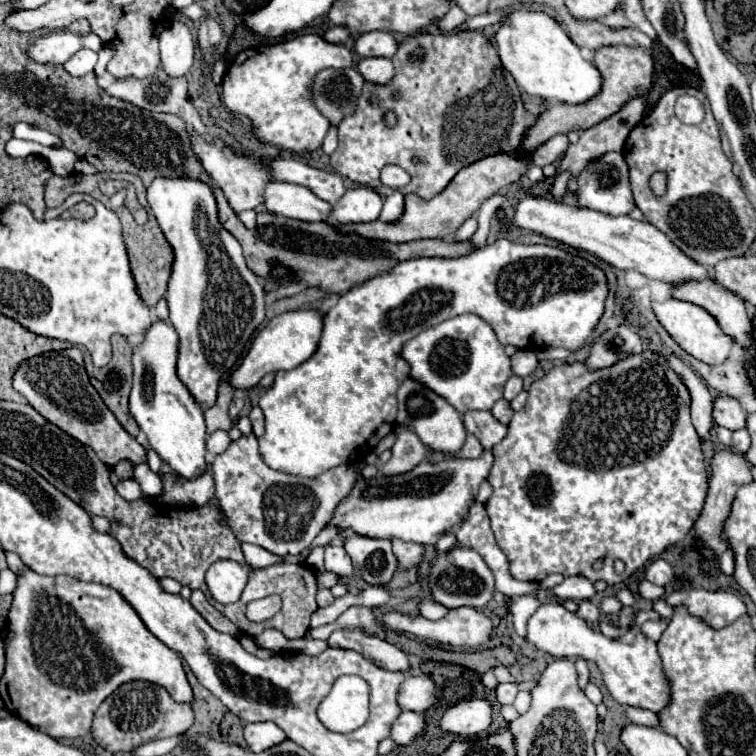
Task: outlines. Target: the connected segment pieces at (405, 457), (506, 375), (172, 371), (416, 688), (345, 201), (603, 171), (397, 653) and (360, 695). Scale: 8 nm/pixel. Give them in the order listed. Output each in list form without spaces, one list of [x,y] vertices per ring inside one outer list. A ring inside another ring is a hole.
[[[396,427],[396,443],[392,447],[392,459],[384,465],[380,465],[380,475],[402,475],[412,471],[418,463],[422,463],[428,457],[426,445],[418,439],[416,433],[404,431],[404,427]]]
[[[474,313],[458,315],[420,331],[402,345],[400,357],[410,363],[410,377],[414,381],[444,397],[462,415],[474,409],[490,411],[512,377],[504,345],[498,341],[492,325]]]
[[[156,319],[144,341],[134,349],[134,385],[130,395],[130,413],[140,429],[148,435],[150,447],[166,461],[182,479],[196,479],[206,473],[206,425],[200,405],[188,395],[188,389],[176,379],[176,331],[168,323]]]
[[[406,675],[404,683],[400,687],[400,693],[398,693],[398,703],[402,709],[424,713],[426,709],[430,709],[436,703],[434,689],[436,689],[436,685],[430,677]]]
[[[354,187],[332,209],[332,221],[336,223],[370,223],[380,217],[384,199],[370,187]]]
[[[606,153],[598,157],[596,161],[590,161],[582,173],[578,175],[578,189],[572,193],[576,199],[576,205],[602,211],[608,215],[626,215],[634,209],[634,197],[630,191],[630,179],[628,179],[628,165],[624,161],[622,153]]]
[[[334,631],[328,639],[330,647],[340,649],[352,649],[360,655],[364,655],[368,661],[372,661],[376,667],[386,671],[408,671],[410,661],[404,651],[394,647],[392,643],[364,635],[364,631]]]
[[[342,675],[318,707],[318,719],[334,733],[352,733],[368,721],[368,683],[358,675]]]

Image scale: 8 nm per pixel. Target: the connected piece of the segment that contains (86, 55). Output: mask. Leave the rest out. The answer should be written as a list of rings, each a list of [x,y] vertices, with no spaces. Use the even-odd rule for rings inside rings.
[[[78,51],[66,65],[64,69],[70,73],[70,75],[76,75],[76,77],[82,77],[86,73],[90,73],[96,65],[96,59],[98,59],[98,53],[96,51]]]

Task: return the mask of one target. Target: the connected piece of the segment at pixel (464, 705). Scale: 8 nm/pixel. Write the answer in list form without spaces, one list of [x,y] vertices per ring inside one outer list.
[[[472,699],[472,701],[460,701],[458,705],[450,707],[442,721],[440,727],[448,733],[454,735],[478,735],[490,727],[492,721],[492,707],[484,699]]]

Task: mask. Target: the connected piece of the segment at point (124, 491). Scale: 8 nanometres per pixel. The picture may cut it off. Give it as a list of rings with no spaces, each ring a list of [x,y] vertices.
[[[130,479],[130,481],[120,481],[120,483],[115,486],[115,489],[126,501],[133,501],[140,497],[140,487],[138,487],[138,483],[136,483],[134,479]]]

